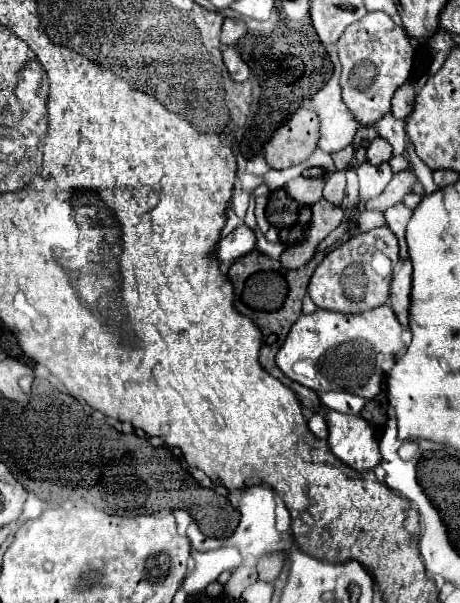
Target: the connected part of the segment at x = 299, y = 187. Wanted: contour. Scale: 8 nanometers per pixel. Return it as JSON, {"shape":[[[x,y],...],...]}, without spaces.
{"shape":[[[297,177],[291,179],[283,189],[287,191],[287,195],[291,195],[299,205],[315,205],[323,195],[323,179],[305,179],[305,177]]]}

